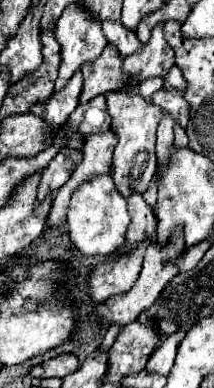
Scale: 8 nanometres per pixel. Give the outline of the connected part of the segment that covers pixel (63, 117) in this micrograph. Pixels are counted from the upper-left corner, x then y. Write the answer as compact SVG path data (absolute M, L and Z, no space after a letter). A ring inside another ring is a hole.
M77 71L61 91L55 91L45 103L33 105L31 111L35 115L41 115L49 127L59 127L69 119L69 115L79 105L81 87L83 87L83 75L81 71Z

